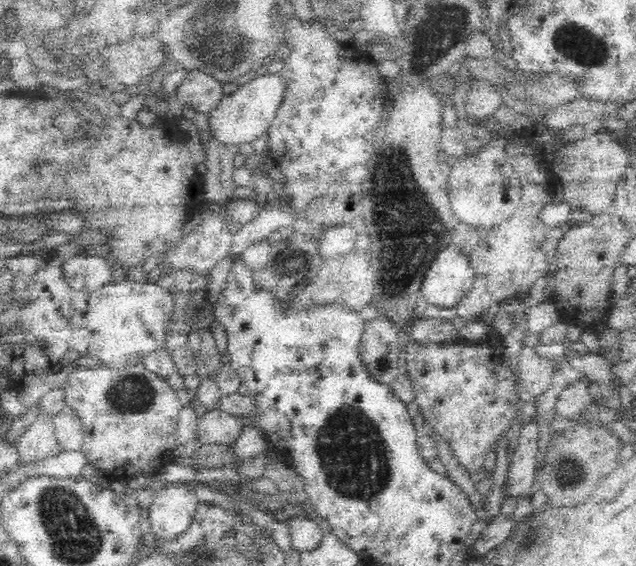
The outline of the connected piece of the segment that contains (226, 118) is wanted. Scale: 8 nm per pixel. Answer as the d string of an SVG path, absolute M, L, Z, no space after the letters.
M280 73L257 76L229 95L223 96L219 105L210 111L208 125L213 136L221 144L252 143L266 134L276 116L278 107L283 103L287 82Z

